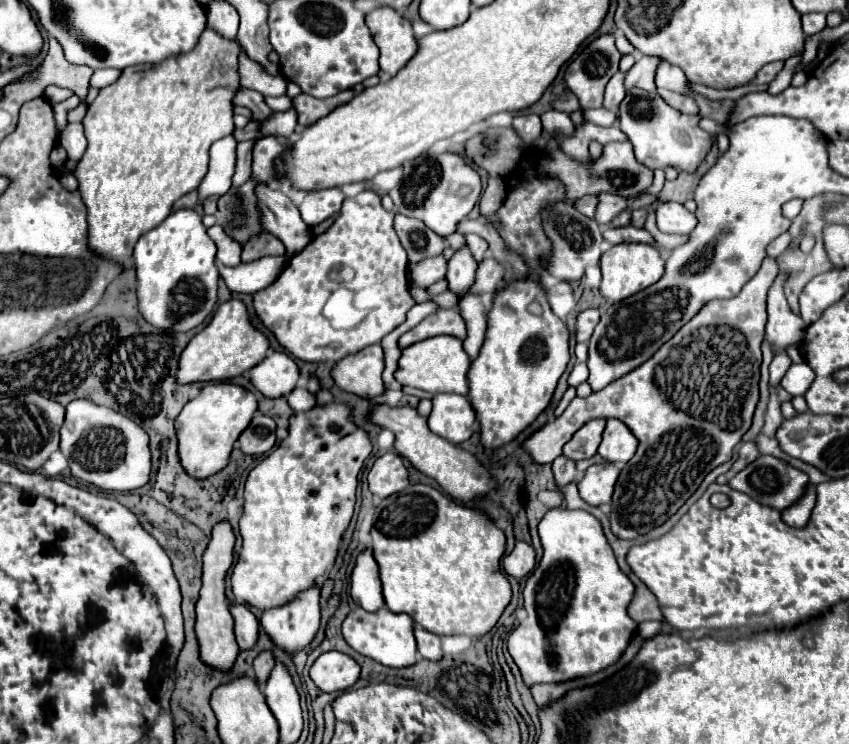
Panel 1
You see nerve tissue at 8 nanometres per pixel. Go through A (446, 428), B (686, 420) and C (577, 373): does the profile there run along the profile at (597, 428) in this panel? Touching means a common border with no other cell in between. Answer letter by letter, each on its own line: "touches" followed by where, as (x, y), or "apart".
A: apart
B: touches (578, 429)
C: apart

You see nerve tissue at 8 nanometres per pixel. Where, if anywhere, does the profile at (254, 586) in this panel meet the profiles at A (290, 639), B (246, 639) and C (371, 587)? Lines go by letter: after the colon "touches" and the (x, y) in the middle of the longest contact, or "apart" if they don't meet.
A: touches (292, 599)
B: touches (243, 604)
C: apart

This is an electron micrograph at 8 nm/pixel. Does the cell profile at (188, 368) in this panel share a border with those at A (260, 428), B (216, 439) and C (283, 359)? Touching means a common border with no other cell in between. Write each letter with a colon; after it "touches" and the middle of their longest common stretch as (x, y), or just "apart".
A: apart
B: touches (215, 382)
C: touches (259, 362)

